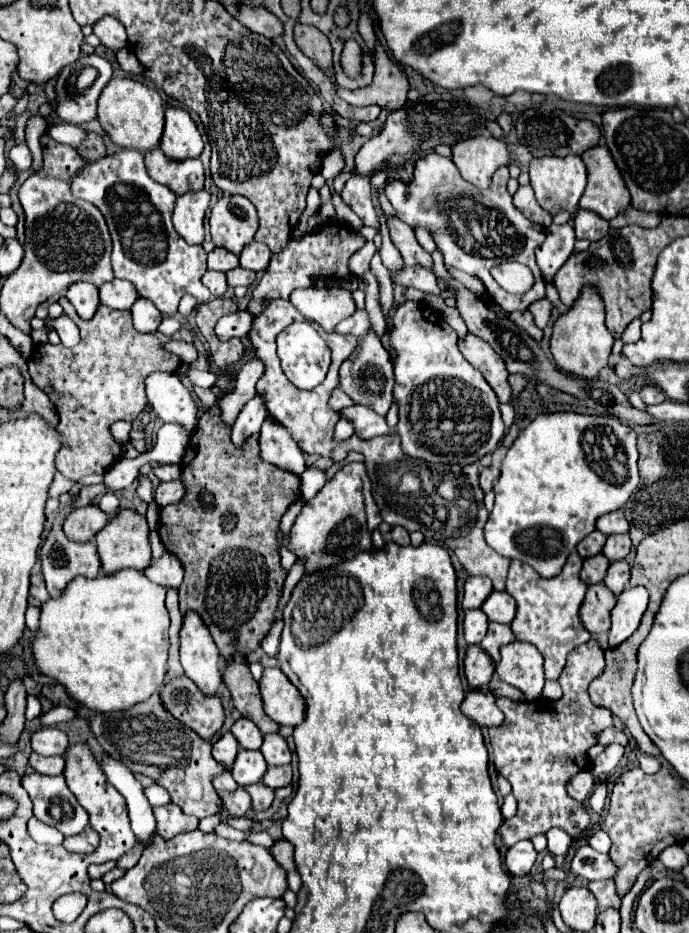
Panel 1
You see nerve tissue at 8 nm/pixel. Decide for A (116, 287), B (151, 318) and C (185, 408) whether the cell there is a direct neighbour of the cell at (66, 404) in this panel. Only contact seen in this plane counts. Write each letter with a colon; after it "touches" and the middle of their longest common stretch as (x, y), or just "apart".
A: touches (113, 307)
B: touches (136, 328)
C: touches (151, 374)

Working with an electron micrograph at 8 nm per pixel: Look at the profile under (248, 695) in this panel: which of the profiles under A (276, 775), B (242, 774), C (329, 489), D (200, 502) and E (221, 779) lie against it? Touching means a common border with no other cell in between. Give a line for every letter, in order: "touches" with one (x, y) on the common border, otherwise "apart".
A: apart
B: apart
C: apart
D: touches (234, 658)
E: apart

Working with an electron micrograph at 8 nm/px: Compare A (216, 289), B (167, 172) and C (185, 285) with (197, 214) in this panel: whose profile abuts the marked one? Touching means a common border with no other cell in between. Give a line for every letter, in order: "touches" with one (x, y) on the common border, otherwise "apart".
A: apart
B: touches (190, 191)
C: touches (176, 230)

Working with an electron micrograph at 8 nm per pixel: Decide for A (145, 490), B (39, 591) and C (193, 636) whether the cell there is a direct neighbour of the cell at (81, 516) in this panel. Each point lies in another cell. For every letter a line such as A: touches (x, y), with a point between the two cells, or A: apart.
A: apart
B: apart
C: apart

